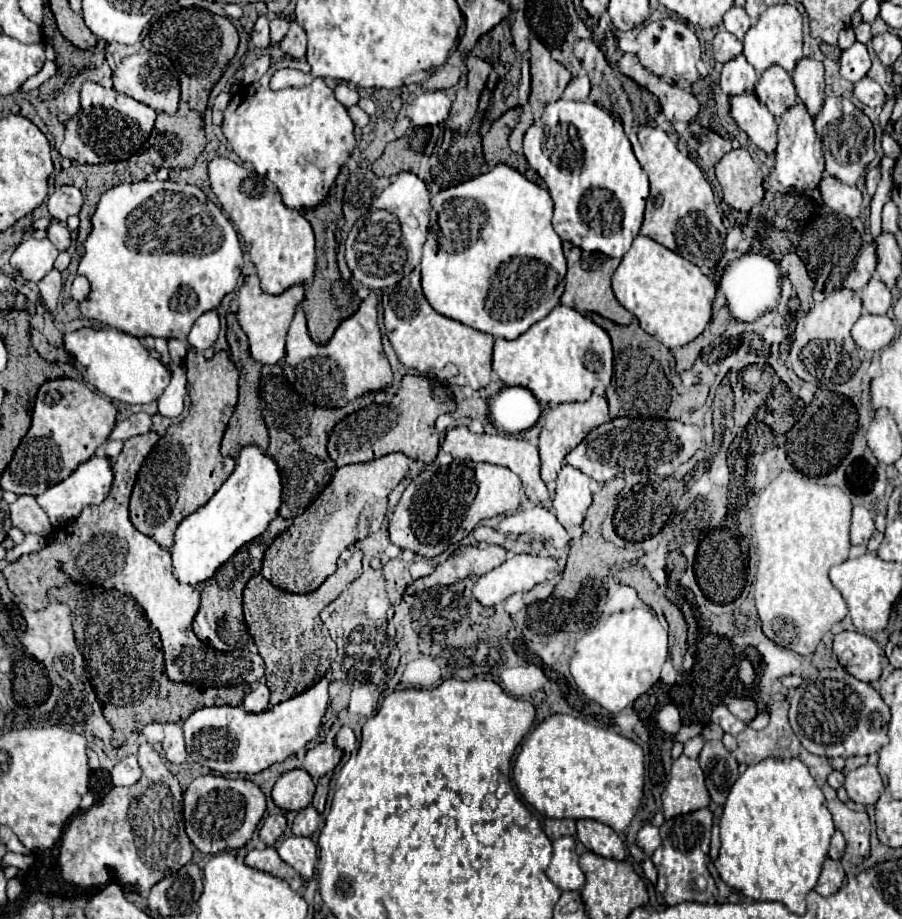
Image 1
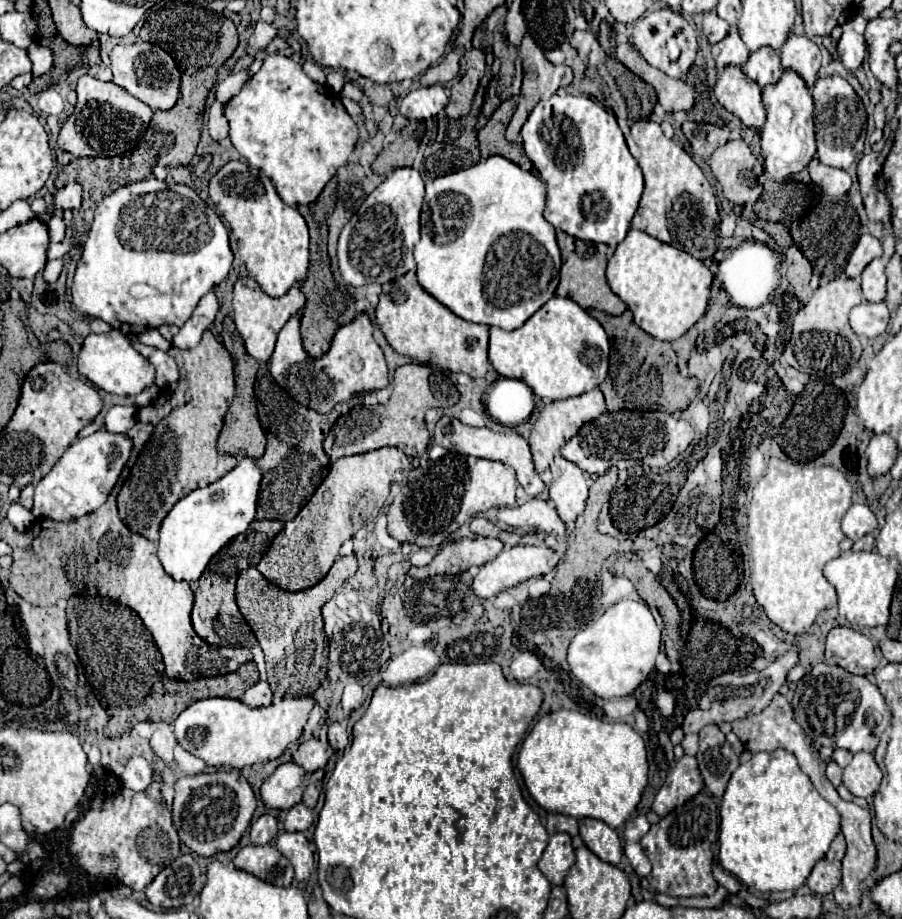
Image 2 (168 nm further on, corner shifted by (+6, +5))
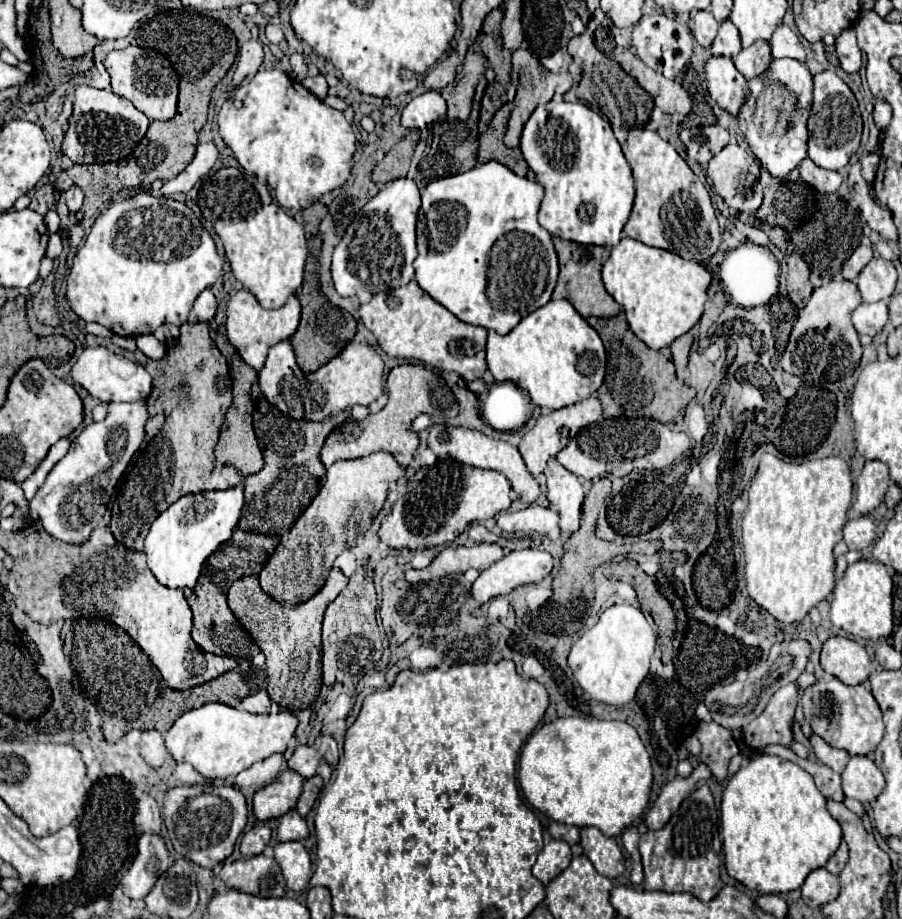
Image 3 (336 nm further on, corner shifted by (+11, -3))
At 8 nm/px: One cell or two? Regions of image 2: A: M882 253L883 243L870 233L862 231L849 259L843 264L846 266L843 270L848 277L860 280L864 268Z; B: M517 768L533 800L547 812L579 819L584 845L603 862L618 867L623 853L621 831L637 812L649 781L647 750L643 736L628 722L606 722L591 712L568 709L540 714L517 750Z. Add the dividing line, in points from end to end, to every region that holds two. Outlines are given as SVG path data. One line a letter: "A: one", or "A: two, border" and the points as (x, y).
A: one
B: two, border (579, 819), (581, 817), (601, 819), (607, 825), (618, 830)

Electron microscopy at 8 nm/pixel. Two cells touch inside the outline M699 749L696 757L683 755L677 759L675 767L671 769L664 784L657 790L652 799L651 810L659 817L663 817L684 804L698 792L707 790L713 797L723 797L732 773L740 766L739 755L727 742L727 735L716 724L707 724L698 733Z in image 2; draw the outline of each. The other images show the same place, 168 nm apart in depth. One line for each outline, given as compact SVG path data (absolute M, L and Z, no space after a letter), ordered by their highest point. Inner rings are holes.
M707 724L698 733L696 761L704 779L705 790L713 797L723 797L732 773L740 766L739 755L727 742L727 735L716 724Z
M683 755L677 759L664 784L657 790L652 799L651 810L663 817L684 804L698 792L705 790L704 779L696 758Z

